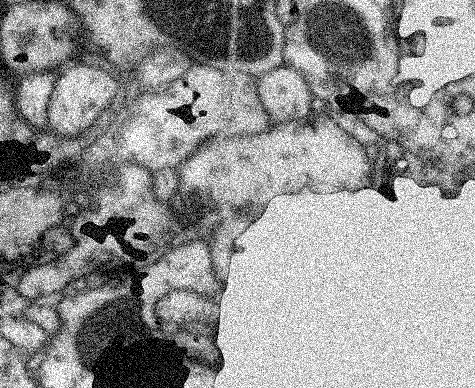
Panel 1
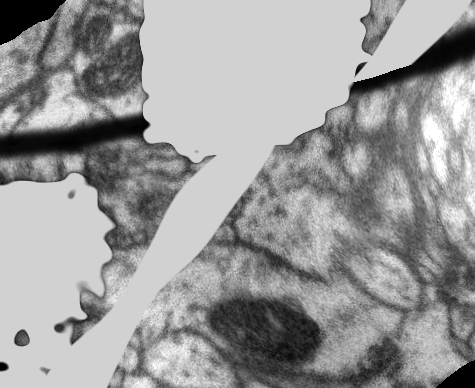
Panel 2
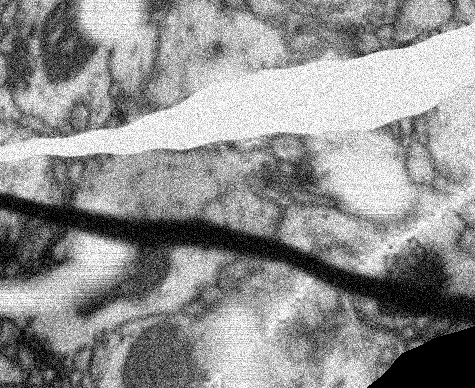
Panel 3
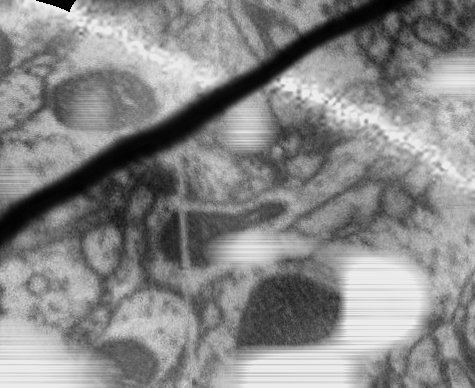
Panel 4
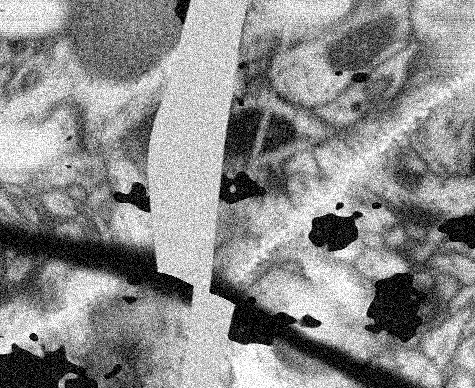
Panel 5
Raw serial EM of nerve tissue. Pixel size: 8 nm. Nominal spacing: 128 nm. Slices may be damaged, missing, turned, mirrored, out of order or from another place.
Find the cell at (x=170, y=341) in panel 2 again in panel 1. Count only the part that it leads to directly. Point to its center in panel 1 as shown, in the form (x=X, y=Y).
(x=81, y=93)

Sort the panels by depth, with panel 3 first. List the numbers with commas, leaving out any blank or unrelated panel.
3, 1, 2, 4, 5

